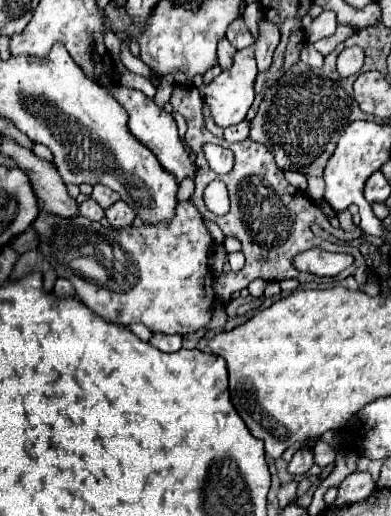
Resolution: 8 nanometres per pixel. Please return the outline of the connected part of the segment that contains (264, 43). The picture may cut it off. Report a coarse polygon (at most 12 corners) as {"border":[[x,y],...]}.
{"border":[[263,18],[255,42],[259,72],[271,66],[279,28]]}

